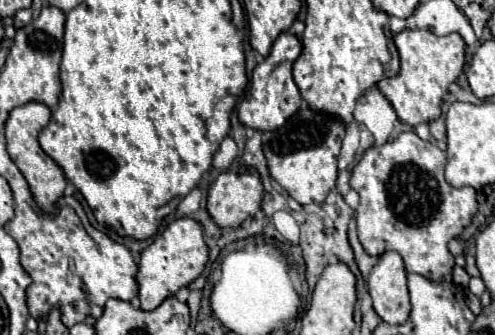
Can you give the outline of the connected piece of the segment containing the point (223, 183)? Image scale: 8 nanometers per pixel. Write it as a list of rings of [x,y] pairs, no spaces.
[[[222,173],[212,183],[208,191],[208,213],[214,219],[214,223],[222,229],[236,229],[244,223],[244,219],[250,219],[256,215],[262,203],[262,183],[258,173]]]

